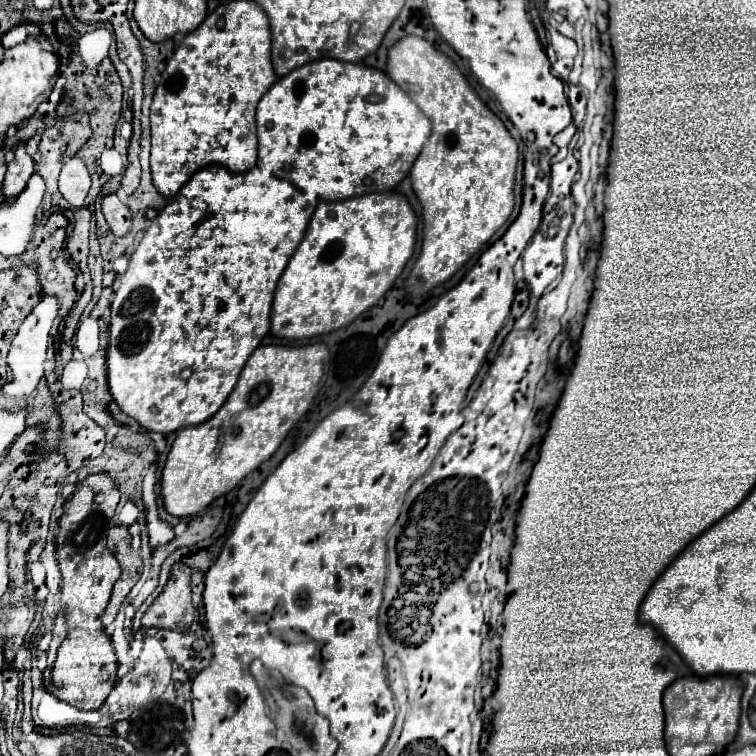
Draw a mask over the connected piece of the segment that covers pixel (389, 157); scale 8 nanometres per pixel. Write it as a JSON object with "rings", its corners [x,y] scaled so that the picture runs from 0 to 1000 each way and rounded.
{"rings":[[[425,77],[406,82],[369,103],[340,140],[343,225],[388,241],[396,251],[419,257],[422,265],[459,265],[485,254],[520,251],[544,225],[570,177],[570,159],[554,140],[504,93]]]}

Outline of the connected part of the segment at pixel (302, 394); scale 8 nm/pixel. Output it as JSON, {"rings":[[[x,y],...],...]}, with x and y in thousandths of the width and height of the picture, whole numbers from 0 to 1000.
{"rings":[[[430,455],[390,460],[343,458],[327,476],[308,519],[290,545],[263,563],[234,571],[213,632],[218,675],[234,685],[258,683],[358,606],[380,571],[411,540],[423,515],[422,503],[433,471],[435,463]]]}

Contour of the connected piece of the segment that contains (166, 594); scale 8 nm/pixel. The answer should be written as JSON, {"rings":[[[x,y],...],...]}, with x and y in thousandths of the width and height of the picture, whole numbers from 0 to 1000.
{"rings":[[[234,746],[218,780],[192,810],[189,831],[218,831],[245,836],[258,820],[258,804],[253,796],[253,751]]]}

